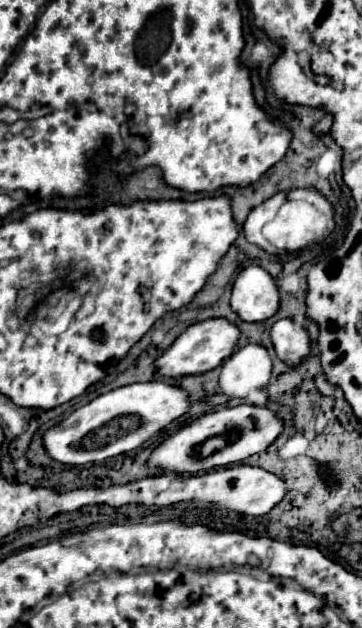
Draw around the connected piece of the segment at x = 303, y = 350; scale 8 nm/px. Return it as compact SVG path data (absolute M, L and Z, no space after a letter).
M291 318L277 320L271 328L271 340L277 350L277 356L287 366L299 366L309 358L311 338L307 328L297 326Z

